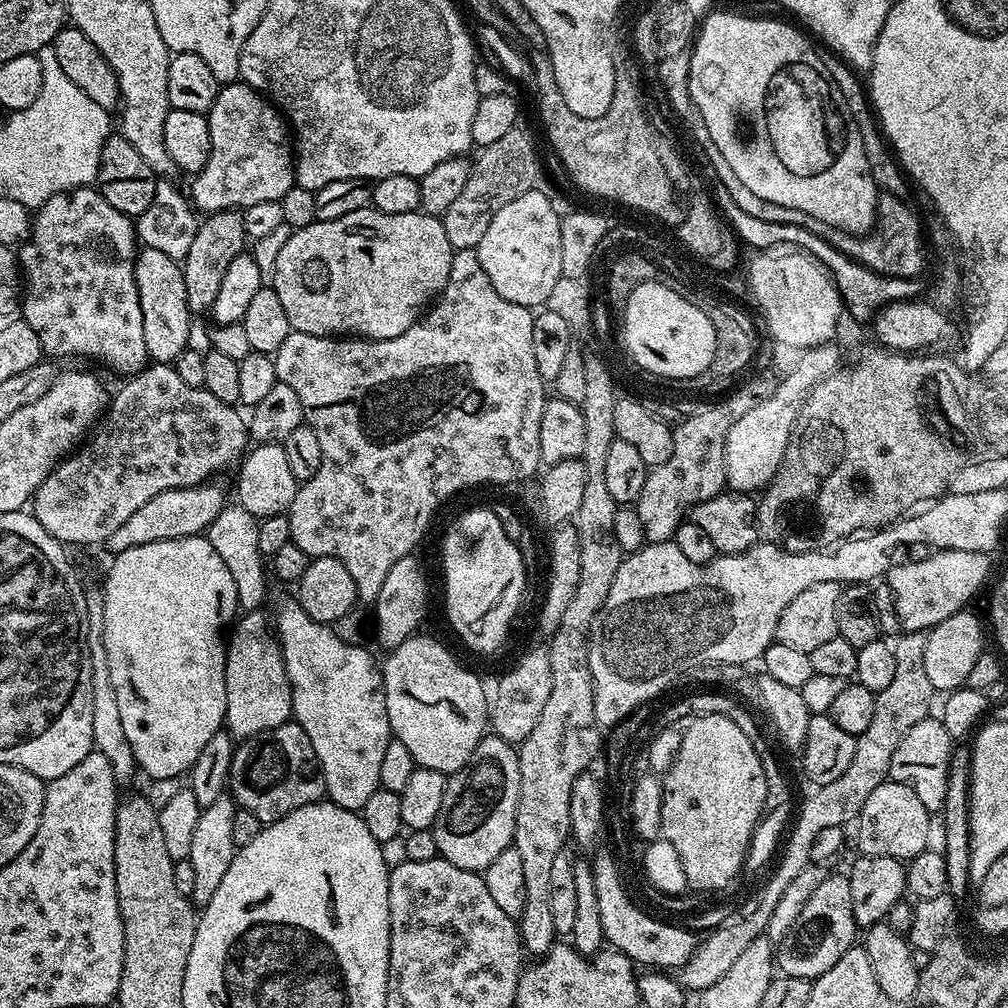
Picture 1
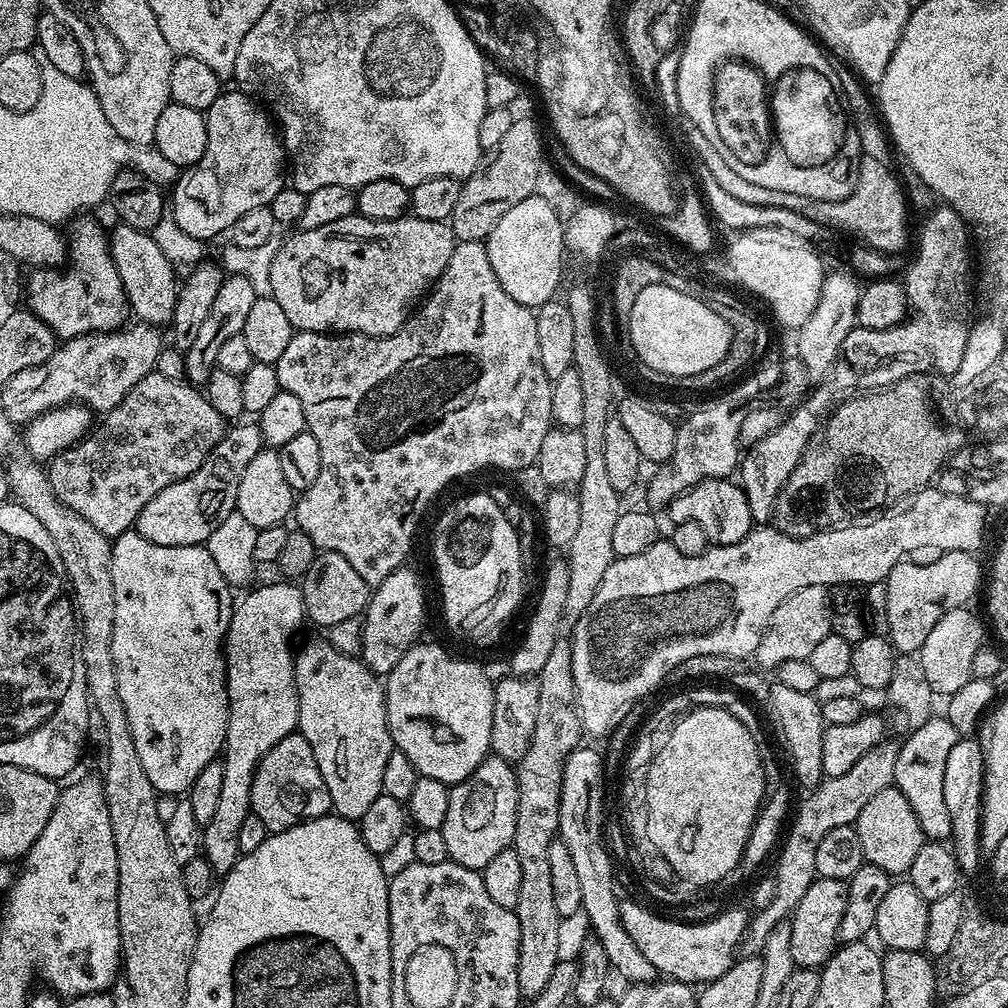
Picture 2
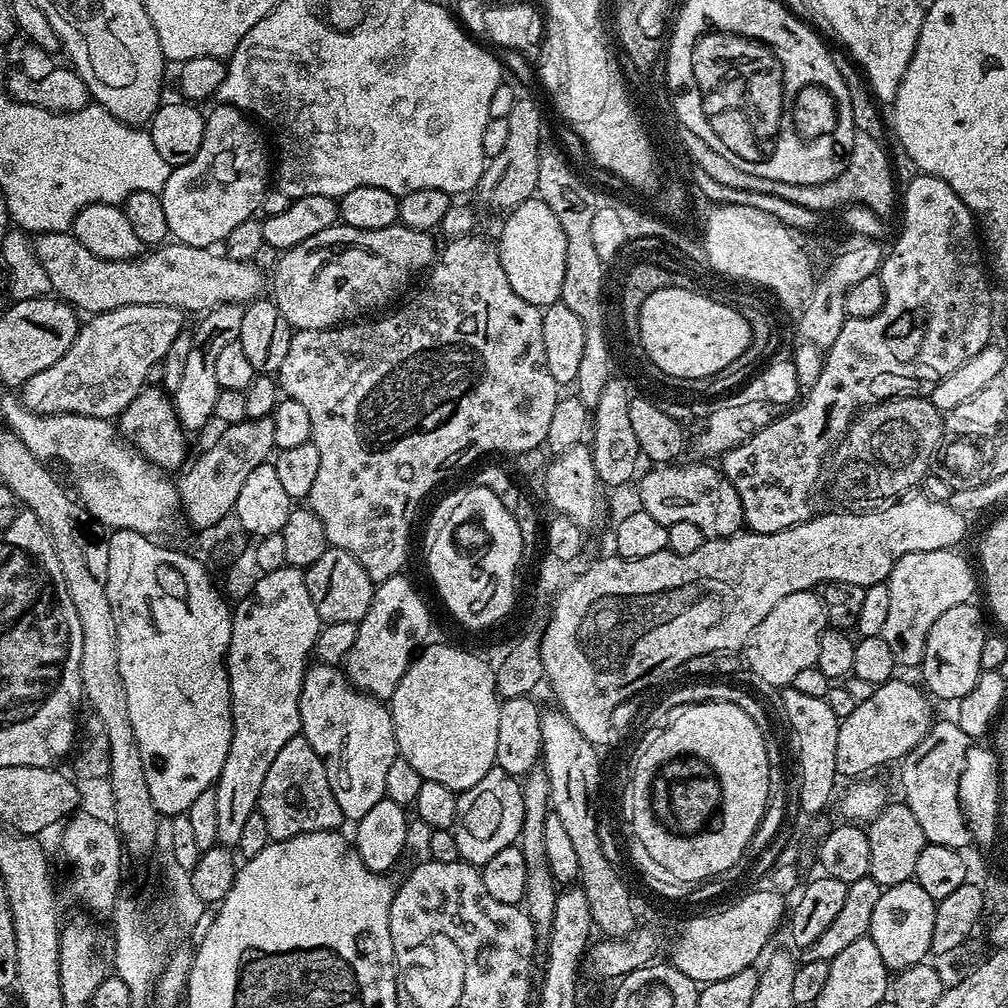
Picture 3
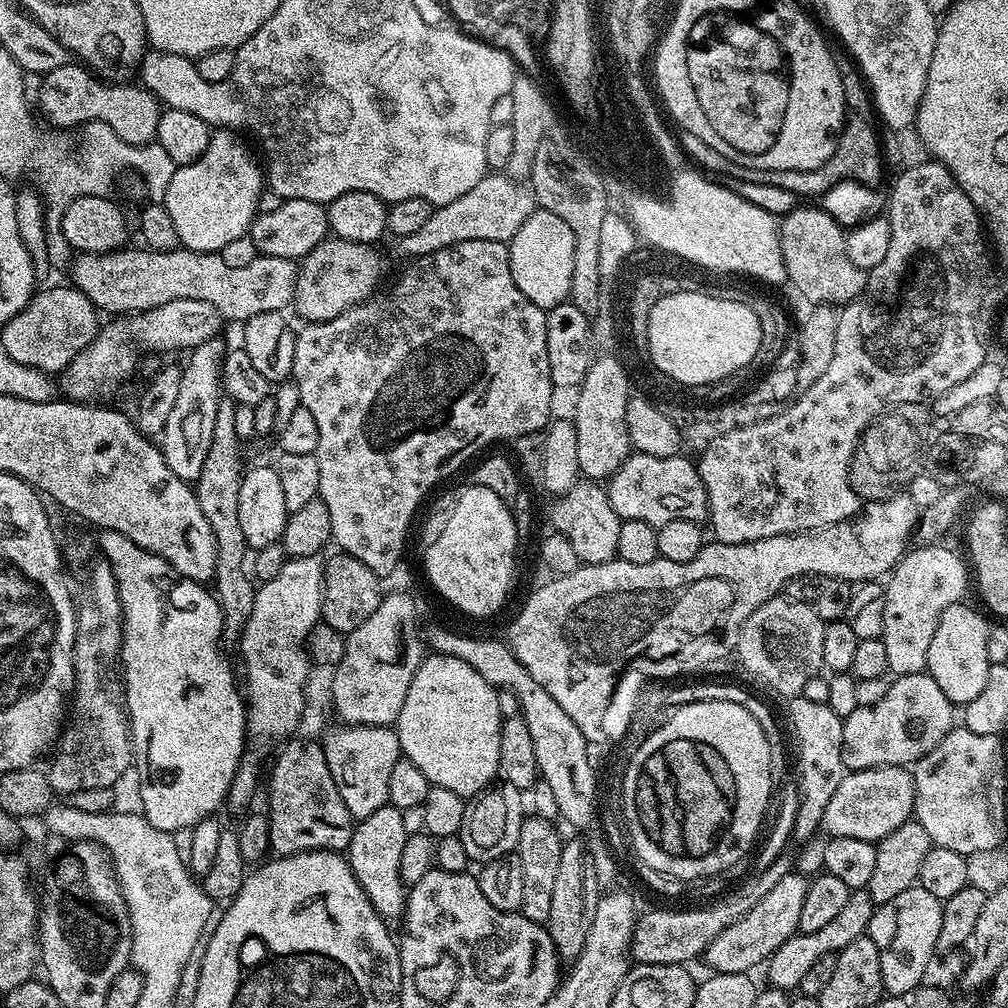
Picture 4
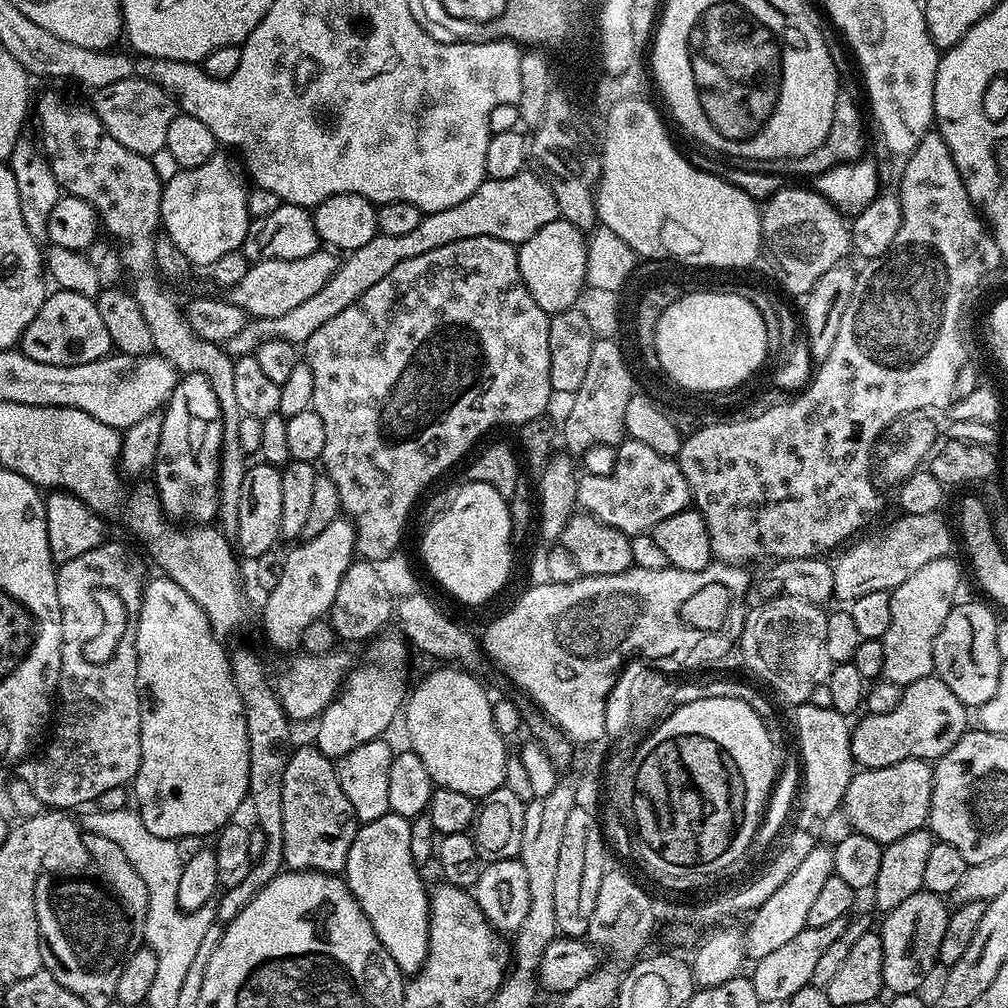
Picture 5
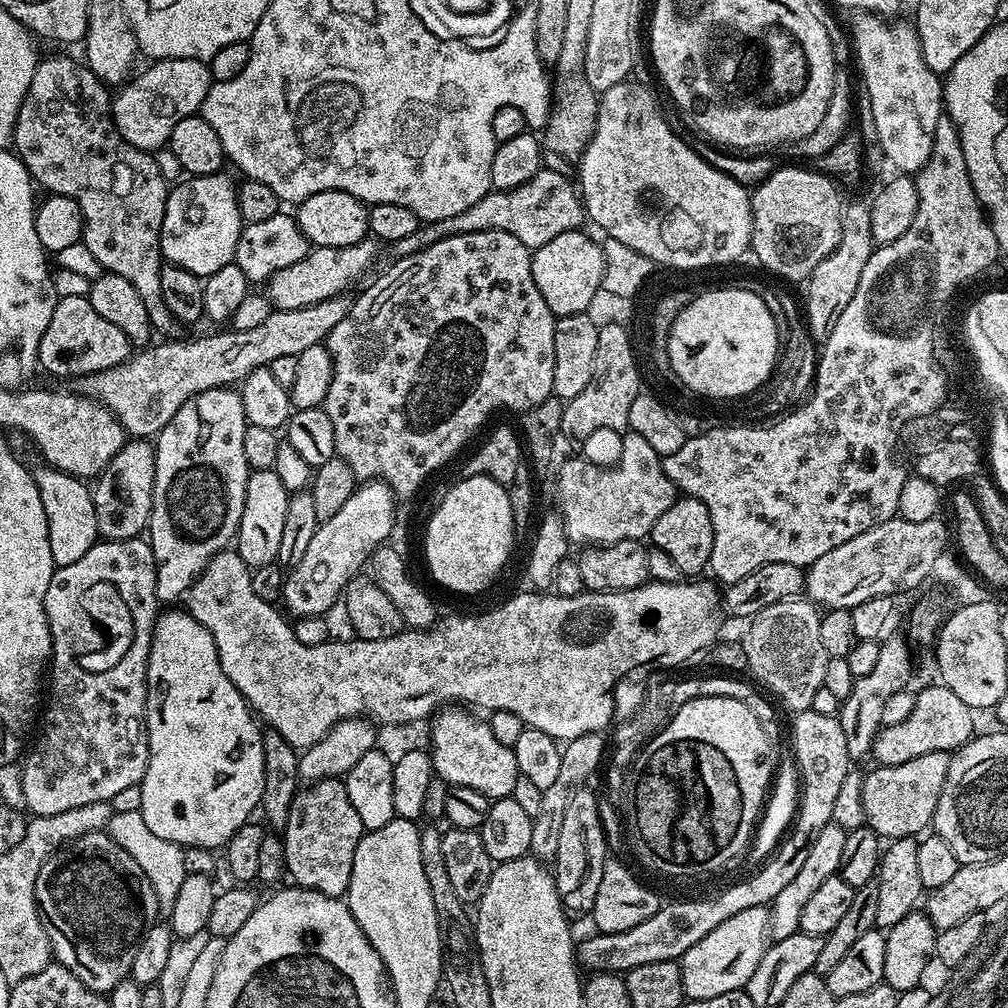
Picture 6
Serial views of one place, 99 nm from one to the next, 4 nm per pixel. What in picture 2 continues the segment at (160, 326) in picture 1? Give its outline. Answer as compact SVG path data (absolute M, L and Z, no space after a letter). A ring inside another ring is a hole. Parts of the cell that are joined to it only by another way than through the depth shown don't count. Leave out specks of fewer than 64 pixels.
M121 222L116 226L117 228L111 229L110 232L108 252L112 255L114 266L124 283L131 315L141 324L171 325L178 295L177 269L154 243L151 231L135 229Z

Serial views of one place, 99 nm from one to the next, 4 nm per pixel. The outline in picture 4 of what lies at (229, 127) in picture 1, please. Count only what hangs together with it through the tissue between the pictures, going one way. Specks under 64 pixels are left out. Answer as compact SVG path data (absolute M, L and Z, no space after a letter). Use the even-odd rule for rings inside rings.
M216 130L209 135L206 150L202 150L202 158L192 164L182 164L170 180L162 205L169 212L174 222L177 238L183 247L192 252L214 252L219 254L222 246L234 242L234 238L242 238L251 229L258 213L258 198L265 191L266 177L258 163L257 157L248 153L248 148L240 140L241 137L232 130Z

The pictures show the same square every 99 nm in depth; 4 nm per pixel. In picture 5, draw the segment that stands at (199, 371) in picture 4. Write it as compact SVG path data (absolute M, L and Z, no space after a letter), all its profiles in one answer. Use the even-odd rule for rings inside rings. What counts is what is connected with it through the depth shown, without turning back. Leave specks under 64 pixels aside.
M197 372L187 373L177 383L162 415L162 438L158 442L154 469L154 490L160 498L160 506L173 521L189 520L192 526L211 525L220 511L220 451L224 437L224 418L208 379Z

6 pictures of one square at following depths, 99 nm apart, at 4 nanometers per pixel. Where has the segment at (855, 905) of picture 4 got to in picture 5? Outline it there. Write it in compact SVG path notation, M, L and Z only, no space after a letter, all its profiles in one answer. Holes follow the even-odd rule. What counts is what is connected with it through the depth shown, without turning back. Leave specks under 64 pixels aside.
M837 918L835 922L829 922L827 926L814 926L813 928L804 928L798 934L794 934L794 938L790 938L790 942L786 942L779 950L773 950L771 954L766 954L766 958L755 961L753 972L750 972L750 979L754 986L754 994L758 994L761 1005L768 1004L783 1005L794 994L798 994L798 990L802 990L806 985L812 982L814 974L814 965L820 960L821 955L830 945L838 942L838 938L842 938L842 930L846 930L848 920L845 918Z

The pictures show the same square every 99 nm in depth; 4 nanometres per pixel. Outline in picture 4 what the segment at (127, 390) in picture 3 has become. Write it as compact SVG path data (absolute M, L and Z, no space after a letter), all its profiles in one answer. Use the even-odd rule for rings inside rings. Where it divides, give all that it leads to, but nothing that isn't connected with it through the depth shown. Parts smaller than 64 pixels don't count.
M178 298L178 302L166 302L166 306L151 308L145 312L137 312L128 318L112 318L108 325L97 331L96 337L66 365L64 371L59 373L58 388L67 399L77 402L100 402L103 396L108 396L115 390L116 386L123 382L136 368L136 347L139 346L144 352L172 352L175 348L191 350L197 348L202 342L219 337L222 317L210 302L198 302L194 298Z

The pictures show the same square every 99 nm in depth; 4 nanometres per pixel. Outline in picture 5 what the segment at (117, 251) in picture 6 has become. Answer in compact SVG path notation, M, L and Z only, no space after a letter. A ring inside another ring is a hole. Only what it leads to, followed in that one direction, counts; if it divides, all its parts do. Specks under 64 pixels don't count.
M44 92L40 101L34 104L34 120L36 116L36 128L40 151L48 161L54 178L57 179L61 189L69 196L77 196L95 210L103 231L109 232L114 239L120 240L120 260L132 271L132 284L130 291L136 300L136 307L140 309L142 318L146 318L146 326L154 338L153 353L176 367L177 373L187 374L197 372L202 374L210 382L214 394L218 398L218 404L224 418L224 437L222 438L222 450L220 451L220 511L218 513L218 524L221 529L234 530L238 526L238 502L242 498L242 478L246 471L246 453L238 442L238 422L241 414L238 410L238 402L234 391L234 366L236 360L229 356L227 351L219 344L206 342L190 326L188 317L182 304L179 304L170 293L165 283L158 275L155 264L155 242L156 235L161 231L160 207L162 206L162 194L164 185L156 173L149 157L142 154L134 154L134 150L126 150L122 142L110 138L106 126L98 118L98 114L87 103L75 104L56 92Z

